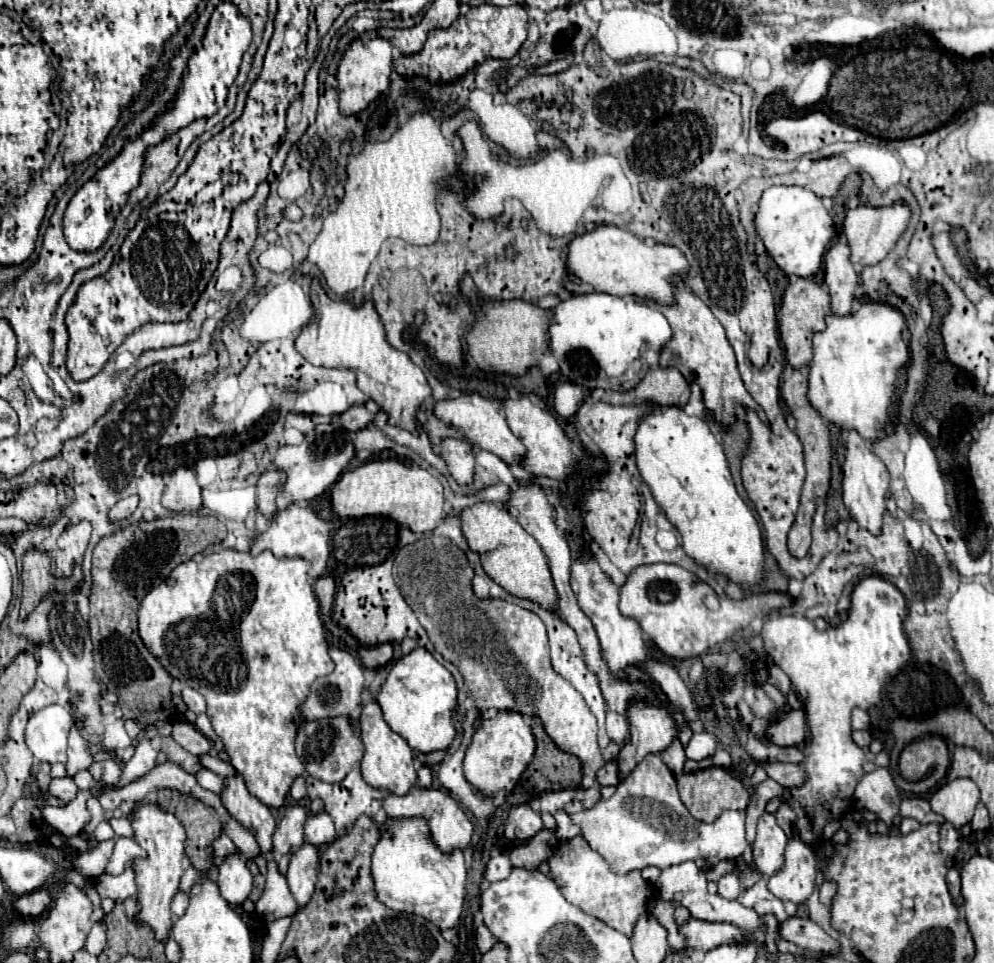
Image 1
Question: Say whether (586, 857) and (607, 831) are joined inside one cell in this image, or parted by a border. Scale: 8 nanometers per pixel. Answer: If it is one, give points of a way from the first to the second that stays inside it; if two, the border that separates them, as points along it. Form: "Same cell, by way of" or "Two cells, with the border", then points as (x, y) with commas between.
Two cells, with the border (582, 834), (585, 841), (591, 846), (591, 849), (594, 849), (599, 855), (606, 858), (613, 873), (624, 875), (631, 871), (641, 870)

